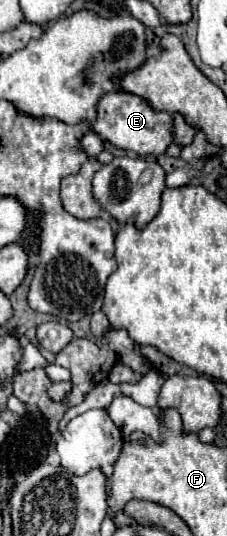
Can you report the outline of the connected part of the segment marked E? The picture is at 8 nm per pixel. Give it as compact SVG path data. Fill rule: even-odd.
M108 93L98 103L98 117L92 129L112 145L120 149L130 149L138 155L162 155L174 143L174 123L172 115L166 111L156 111L146 99L132 93Z

